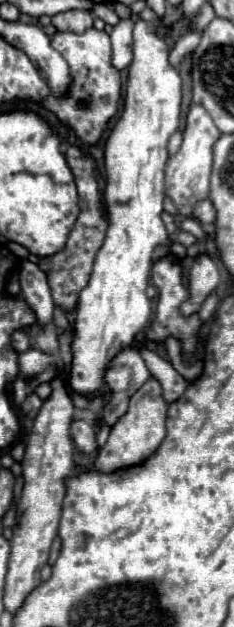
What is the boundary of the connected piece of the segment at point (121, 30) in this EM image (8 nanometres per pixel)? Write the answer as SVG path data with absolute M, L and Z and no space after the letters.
M125 19L113 27L111 43L113 43L113 67L123 71L133 61L133 21Z

